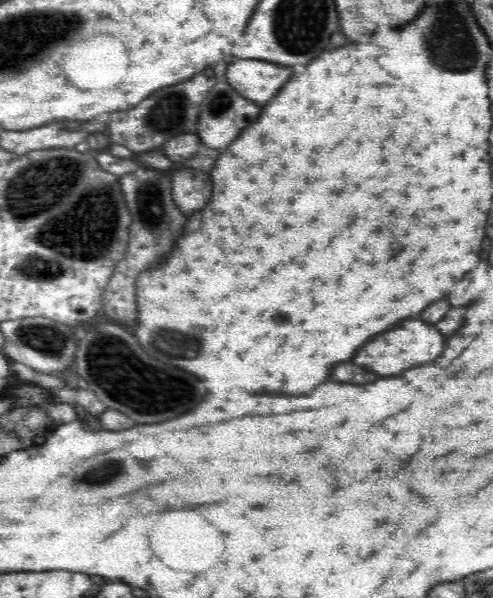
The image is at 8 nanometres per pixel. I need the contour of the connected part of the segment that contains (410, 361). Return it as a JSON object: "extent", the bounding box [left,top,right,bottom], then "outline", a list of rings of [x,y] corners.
{"extent":[355,321,445,375],"outline":[[[405,321],[397,329],[385,331],[383,335],[375,335],[375,339],[367,343],[367,347],[359,349],[359,355],[355,355],[355,363],[361,367],[373,367],[375,371],[379,371],[377,367],[381,369],[391,367],[391,375],[395,375],[419,363],[433,361],[443,353],[443,349],[445,349],[445,337],[441,331],[423,321]]]}

